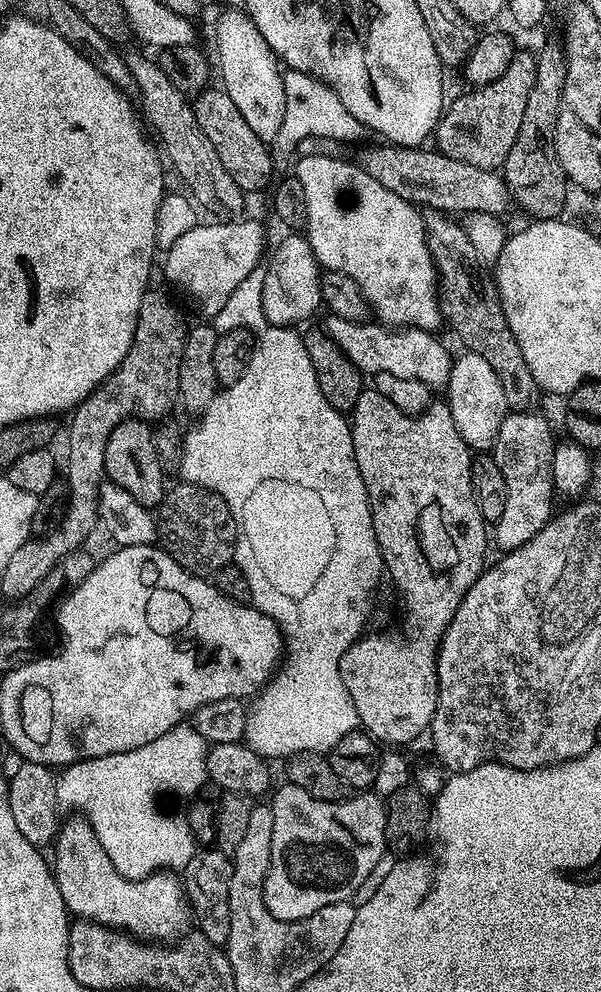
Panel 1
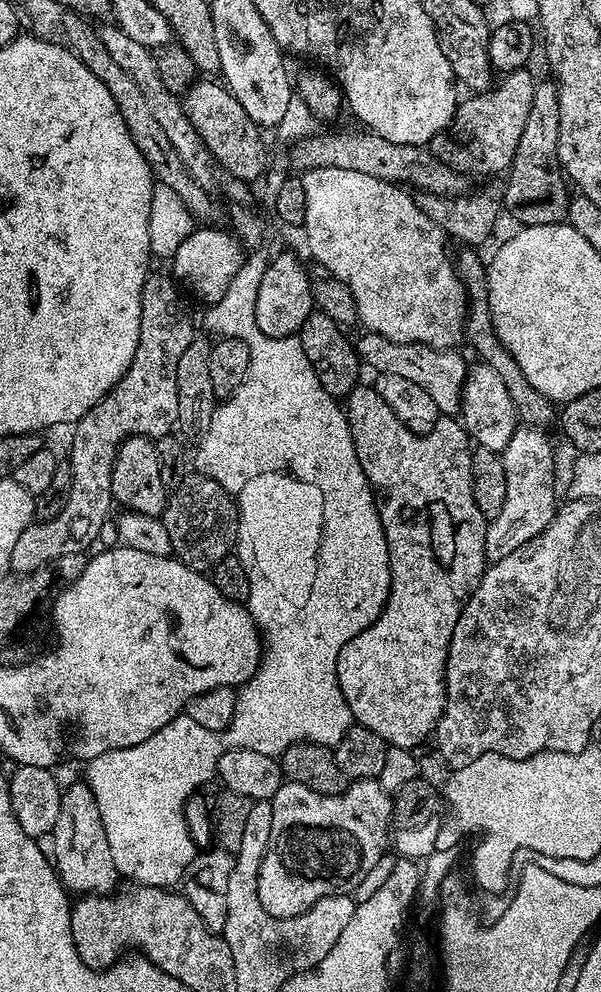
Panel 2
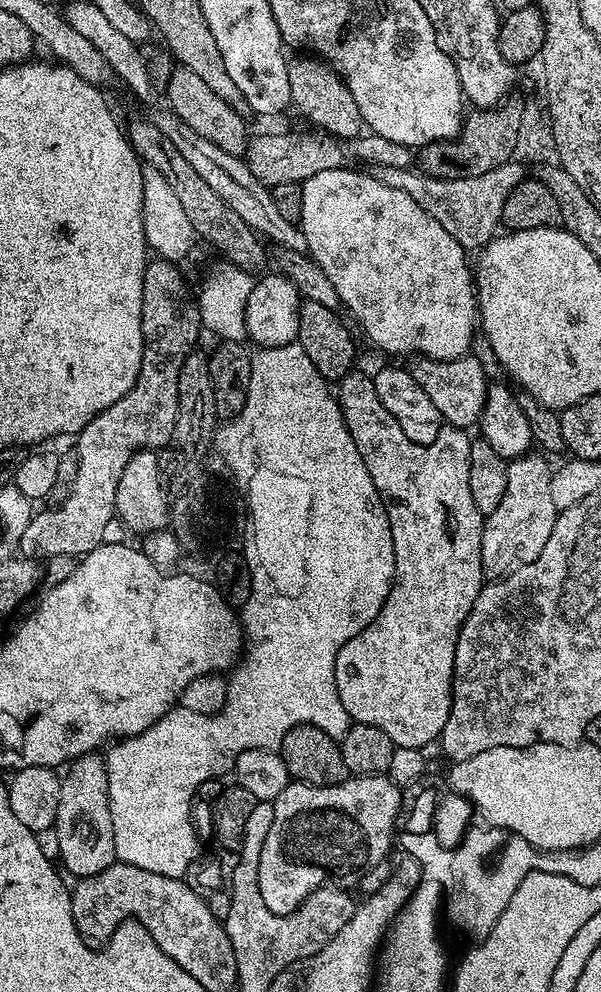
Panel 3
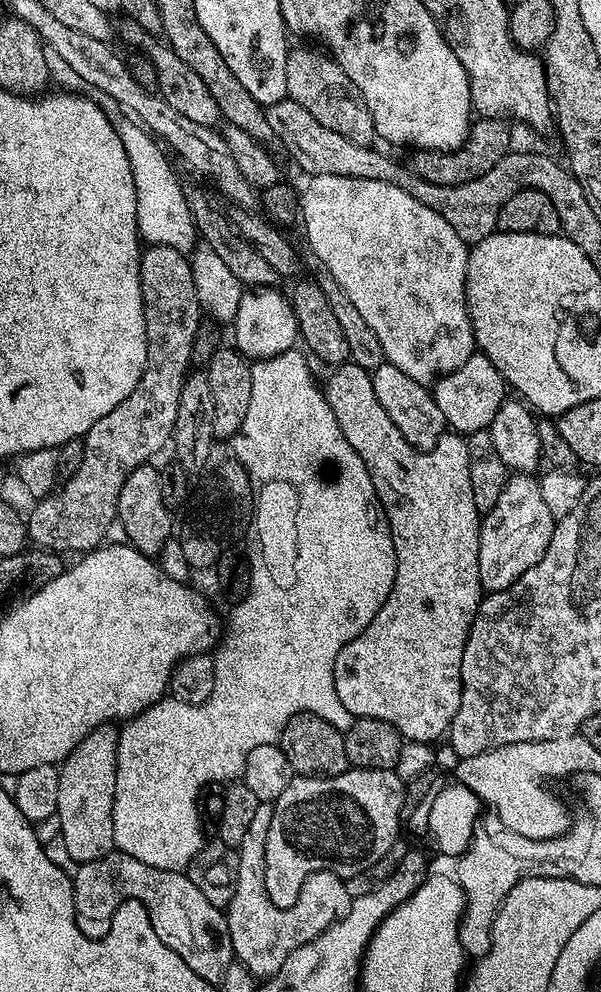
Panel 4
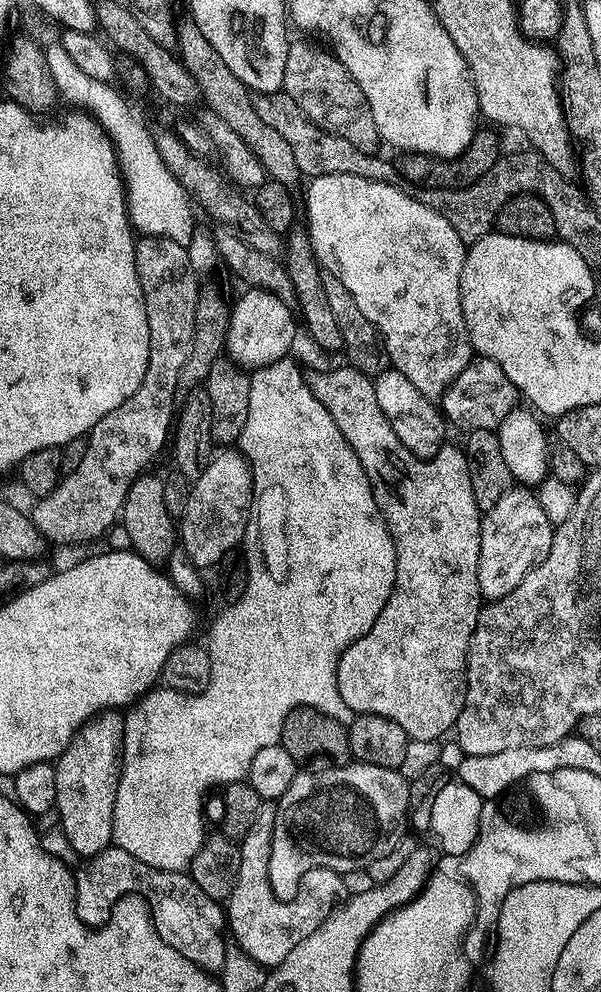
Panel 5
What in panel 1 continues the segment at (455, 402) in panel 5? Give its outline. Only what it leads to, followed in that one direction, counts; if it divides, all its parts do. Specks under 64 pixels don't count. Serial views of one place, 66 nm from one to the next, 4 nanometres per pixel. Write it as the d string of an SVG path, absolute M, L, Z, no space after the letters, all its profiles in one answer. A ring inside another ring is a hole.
M329 315L327 319L328 335L338 342L346 358L350 358L361 373L372 378L378 374L394 374L397 378L414 378L433 390L447 389L454 356L444 349L442 341L435 340L437 337L433 333L420 329L393 330L379 322L355 324L334 315Z

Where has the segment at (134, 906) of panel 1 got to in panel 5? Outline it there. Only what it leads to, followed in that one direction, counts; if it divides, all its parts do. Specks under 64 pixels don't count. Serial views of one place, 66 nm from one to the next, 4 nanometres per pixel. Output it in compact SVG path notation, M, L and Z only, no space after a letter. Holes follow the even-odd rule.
M105 710L92 717L76 731L70 746L55 761L56 807L68 844L80 855L91 858L113 843L114 806L120 781L124 747L124 716Z

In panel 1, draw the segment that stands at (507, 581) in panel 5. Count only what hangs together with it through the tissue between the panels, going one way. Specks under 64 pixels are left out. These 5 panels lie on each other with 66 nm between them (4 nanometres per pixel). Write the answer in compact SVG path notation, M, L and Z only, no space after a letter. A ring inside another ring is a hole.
M509 411L502 422L496 445L490 449L492 461L502 470L502 478L506 478L506 510L502 510L502 518L494 526L494 544L500 550L512 552L530 542L553 519L552 463L556 445L551 426L536 412Z

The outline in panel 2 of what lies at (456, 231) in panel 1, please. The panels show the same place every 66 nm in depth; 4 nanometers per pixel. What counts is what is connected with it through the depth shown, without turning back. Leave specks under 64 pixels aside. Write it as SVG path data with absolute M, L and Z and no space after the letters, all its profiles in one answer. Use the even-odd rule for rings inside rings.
M464 246L459 250L460 253L455 253L454 263L460 281L464 284L464 290L468 294L468 317L464 320L464 334L467 343L472 343L473 350L480 355L477 357L500 375L506 390L510 393L510 402L514 402L517 417L527 427L541 430L551 429L551 424L553 427L558 420L557 405L548 400L546 394L538 394L538 390L534 390L534 386L530 386L526 374L522 374L522 366L518 366L518 362L514 362L514 358L506 350L506 346L502 346L502 342L494 330L488 301L488 269L485 261L483 259L480 261L480 256L476 253L479 251L473 250L471 247Z

